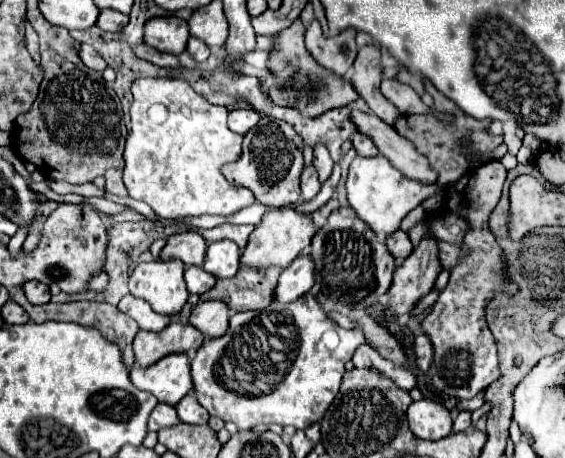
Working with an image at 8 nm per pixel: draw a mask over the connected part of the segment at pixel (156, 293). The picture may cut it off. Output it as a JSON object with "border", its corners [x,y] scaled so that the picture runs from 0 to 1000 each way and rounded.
{"border":[[[315,566],[241,579],[227,627],[230,644],[262,657],[265,670],[287,688],[315,683],[333,653],[326,579]]]}

